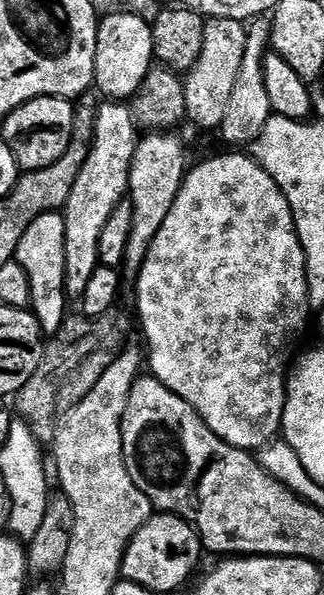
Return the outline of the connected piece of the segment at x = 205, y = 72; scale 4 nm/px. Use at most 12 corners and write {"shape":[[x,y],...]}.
{"shape":[[206,21],[184,79],[187,118],[223,124],[247,48],[246,23]]}

